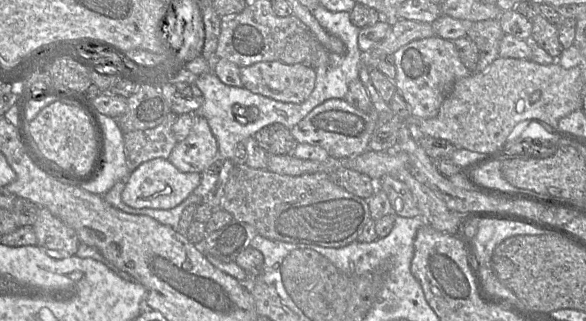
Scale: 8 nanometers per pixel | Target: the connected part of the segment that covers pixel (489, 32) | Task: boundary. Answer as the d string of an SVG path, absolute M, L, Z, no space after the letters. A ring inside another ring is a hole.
M499 19L471 23L467 37L477 45L480 52L476 71L484 70L500 57L500 42L504 34Z

